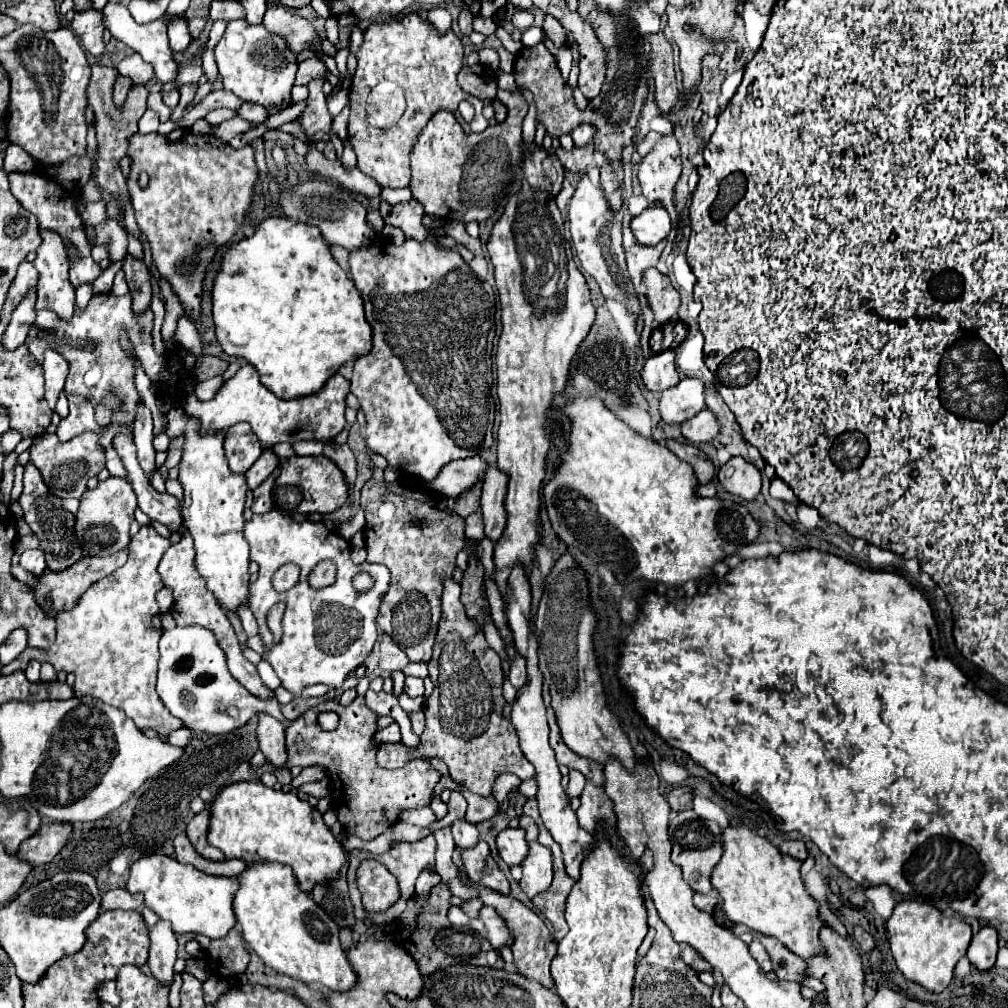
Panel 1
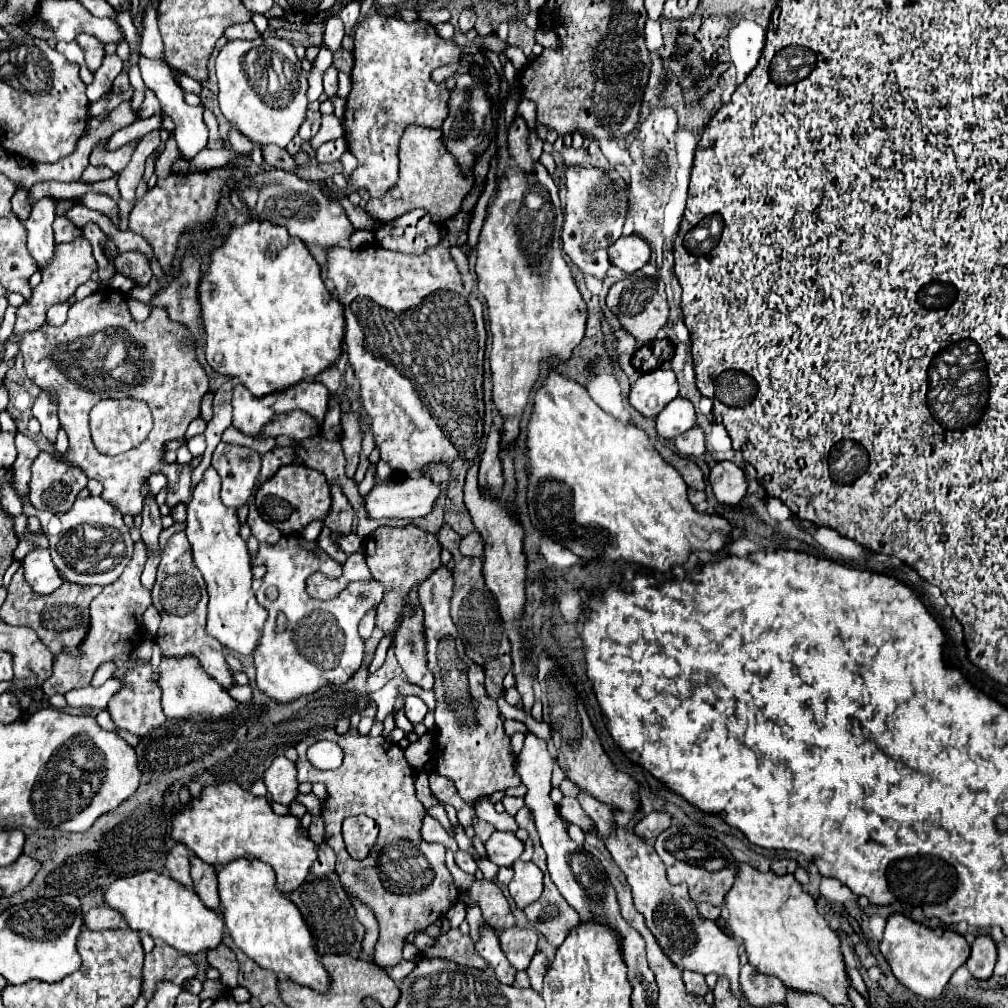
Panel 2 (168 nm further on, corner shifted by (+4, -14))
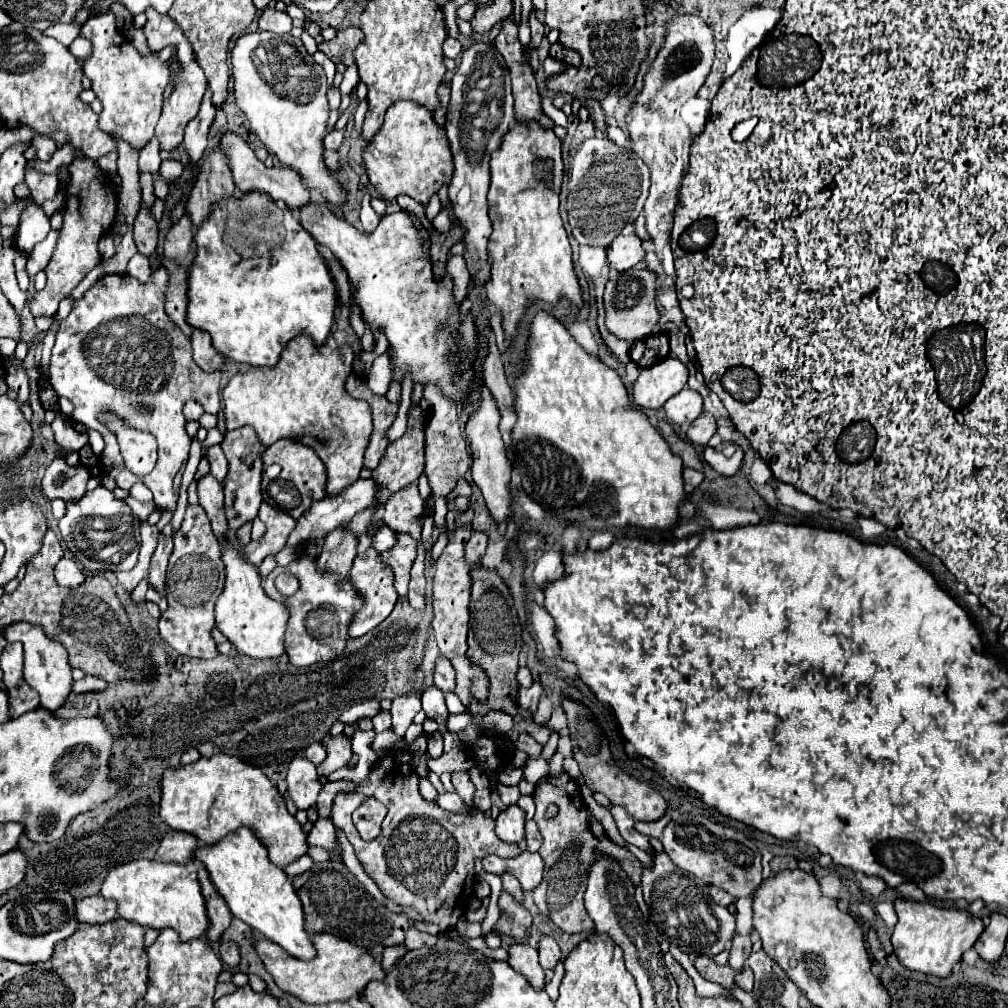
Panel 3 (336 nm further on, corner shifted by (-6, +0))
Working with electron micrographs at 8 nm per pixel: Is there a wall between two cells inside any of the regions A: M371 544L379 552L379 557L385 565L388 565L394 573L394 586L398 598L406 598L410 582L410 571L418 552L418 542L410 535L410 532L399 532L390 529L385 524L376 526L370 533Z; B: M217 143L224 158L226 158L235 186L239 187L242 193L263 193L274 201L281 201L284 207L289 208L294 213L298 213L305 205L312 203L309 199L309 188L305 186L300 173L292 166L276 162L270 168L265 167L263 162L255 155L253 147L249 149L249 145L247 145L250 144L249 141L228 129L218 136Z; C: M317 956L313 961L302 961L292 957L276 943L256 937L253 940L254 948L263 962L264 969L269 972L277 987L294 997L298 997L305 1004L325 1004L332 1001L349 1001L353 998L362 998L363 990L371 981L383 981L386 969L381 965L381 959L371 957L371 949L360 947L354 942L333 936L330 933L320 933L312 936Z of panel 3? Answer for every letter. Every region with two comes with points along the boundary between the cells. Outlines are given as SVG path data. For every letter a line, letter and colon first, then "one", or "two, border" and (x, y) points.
A: two, border (395, 531), (394, 542), (388, 548), (379, 552)
B: one
C: one

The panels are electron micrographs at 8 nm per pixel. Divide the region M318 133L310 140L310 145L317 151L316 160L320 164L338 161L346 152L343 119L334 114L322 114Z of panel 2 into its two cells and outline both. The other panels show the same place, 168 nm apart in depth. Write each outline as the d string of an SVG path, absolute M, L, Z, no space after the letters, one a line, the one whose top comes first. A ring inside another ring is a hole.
M322 114L318 133L310 140L310 145L317 150L320 145L337 138L344 138L343 119L334 114Z
M344 138L327 141L317 148L315 158L320 164L331 164L331 162L338 161L347 148Z

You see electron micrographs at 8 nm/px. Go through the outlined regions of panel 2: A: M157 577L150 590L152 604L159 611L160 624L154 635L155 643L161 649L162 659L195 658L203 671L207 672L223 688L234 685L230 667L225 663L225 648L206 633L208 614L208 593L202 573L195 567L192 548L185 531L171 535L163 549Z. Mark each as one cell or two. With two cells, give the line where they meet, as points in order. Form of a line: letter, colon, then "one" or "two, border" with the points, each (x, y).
A: one

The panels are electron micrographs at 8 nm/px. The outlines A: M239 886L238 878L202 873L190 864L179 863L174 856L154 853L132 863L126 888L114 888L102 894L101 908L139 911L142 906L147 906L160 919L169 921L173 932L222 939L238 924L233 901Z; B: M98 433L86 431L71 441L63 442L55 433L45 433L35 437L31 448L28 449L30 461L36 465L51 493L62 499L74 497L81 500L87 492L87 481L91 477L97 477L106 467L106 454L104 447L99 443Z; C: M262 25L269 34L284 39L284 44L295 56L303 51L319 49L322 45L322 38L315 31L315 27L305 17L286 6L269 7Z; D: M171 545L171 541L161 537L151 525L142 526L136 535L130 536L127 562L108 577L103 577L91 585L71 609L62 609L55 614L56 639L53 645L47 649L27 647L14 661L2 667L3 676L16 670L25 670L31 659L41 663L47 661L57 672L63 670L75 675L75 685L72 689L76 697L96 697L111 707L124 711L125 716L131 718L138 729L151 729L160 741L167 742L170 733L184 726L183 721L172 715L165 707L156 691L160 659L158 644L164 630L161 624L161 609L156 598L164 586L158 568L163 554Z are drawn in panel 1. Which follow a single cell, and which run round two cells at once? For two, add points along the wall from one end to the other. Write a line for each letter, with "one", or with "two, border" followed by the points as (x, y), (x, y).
A: two, border (126, 888), (131, 892), (139, 892), (143, 896), (144, 905)
B: one
C: one
D: one

